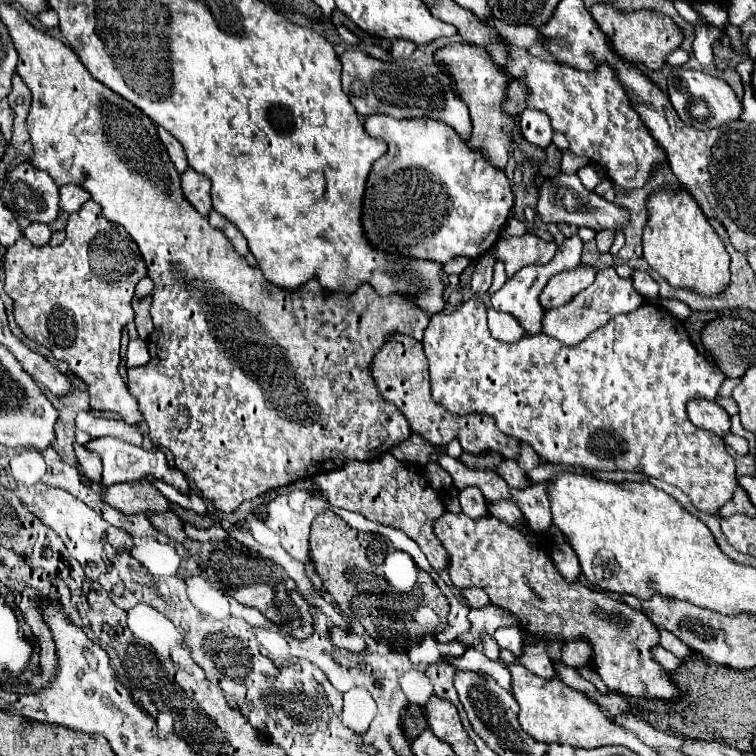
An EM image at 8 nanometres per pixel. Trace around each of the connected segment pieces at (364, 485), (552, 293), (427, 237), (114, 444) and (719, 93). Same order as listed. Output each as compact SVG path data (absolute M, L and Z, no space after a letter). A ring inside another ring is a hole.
M389 452L373 461L349 461L343 469L313 477L321 497L325 497L333 507L361 513L371 521L379 521L403 531L419 543L431 567L441 571L443 567L447 567L449 555L433 533L433 521L443 513L445 507L441 492L431 489L425 480L417 465L398 461Z
M579 265L575 269L563 271L559 275L553 275L549 279L549 283L545 285L545 289L539 295L541 307L543 309L553 309L553 307L561 307L567 301L571 301L579 291L583 291L587 285L593 283L597 269L595 267L585 267Z
M369 115L365 119L365 131L389 145L387 155L373 163L363 197L363 227L373 249L445 265L455 257L475 261L497 243L513 203L511 183L503 171L491 167L473 153L453 127L443 121L433 121L431 117L393 119L389 115Z
M99 437L99 439L91 439L83 445L87 451L95 451L99 453L101 461L103 461L103 485L109 487L109 485L115 485L115 483L133 483L133 481L143 481L143 479L157 479L157 481L163 481L163 483L169 483L173 485L179 493L187 495L187 475L183 471L179 471L177 467L171 467L165 453L161 449L151 449L151 451L145 451L141 447L135 447L135 445L129 445L129 443L123 443L119 439L113 439L113 437Z
M681 67L673 69L667 77L667 93L669 93L671 105L677 111L677 115L695 129L713 129L723 123L735 121L739 119L741 109L743 109L733 89L723 79L717 79L703 71L681 69Z

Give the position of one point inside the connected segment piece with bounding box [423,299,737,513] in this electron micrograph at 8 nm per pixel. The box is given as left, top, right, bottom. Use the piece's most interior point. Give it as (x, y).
(629, 381)

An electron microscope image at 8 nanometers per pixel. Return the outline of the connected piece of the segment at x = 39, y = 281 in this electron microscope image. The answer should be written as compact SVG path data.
M87 201L77 213L69 215L65 227L67 237L57 247L35 247L27 237L21 237L5 255L5 291L13 297L15 321L23 333L49 347L57 361L65 361L69 369L89 385L91 407L117 411L125 417L127 423L143 421L137 409L137 401L129 395L123 377L119 375L119 339L127 323L133 321L131 299L139 279L147 275L145 261L139 253L137 243L115 223L109 223L101 217L101 207L95 201Z

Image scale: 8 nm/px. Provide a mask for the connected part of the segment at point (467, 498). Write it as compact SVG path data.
M477 487L461 489L459 491L459 503L461 503L461 511L473 519L487 515L487 501L483 499L483 495Z

